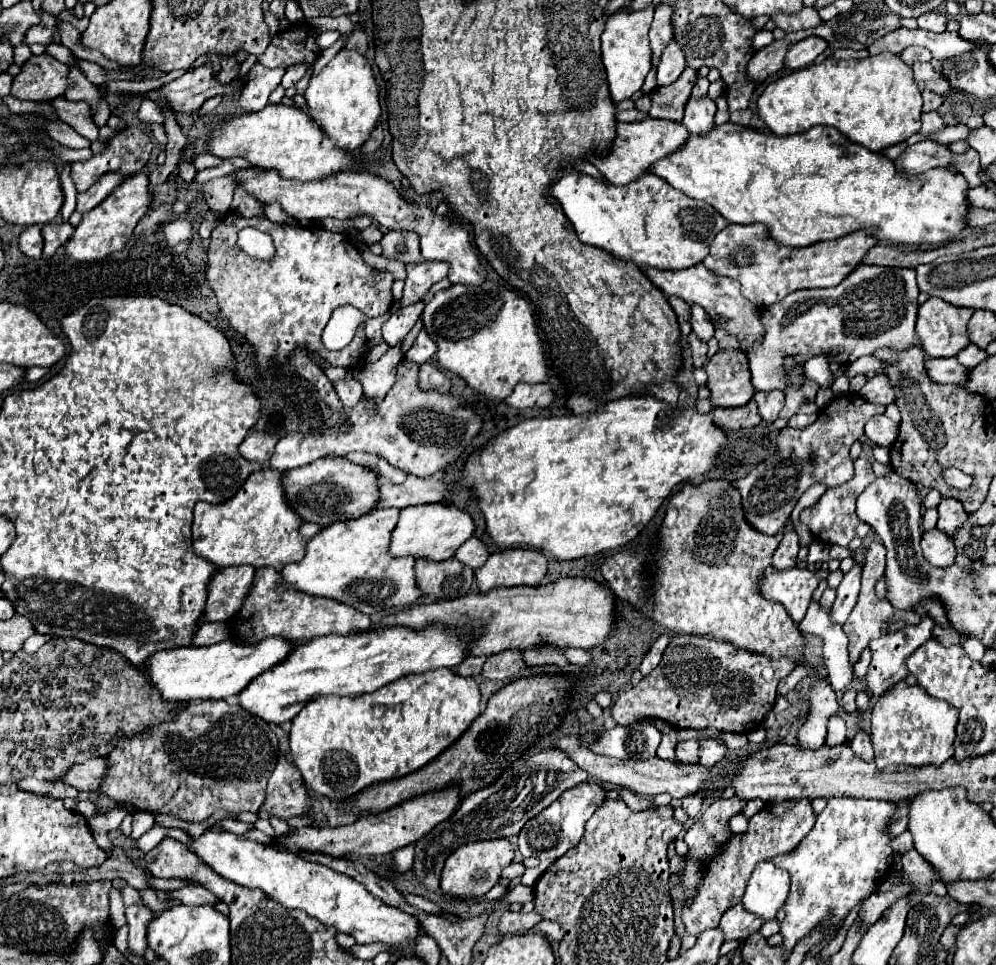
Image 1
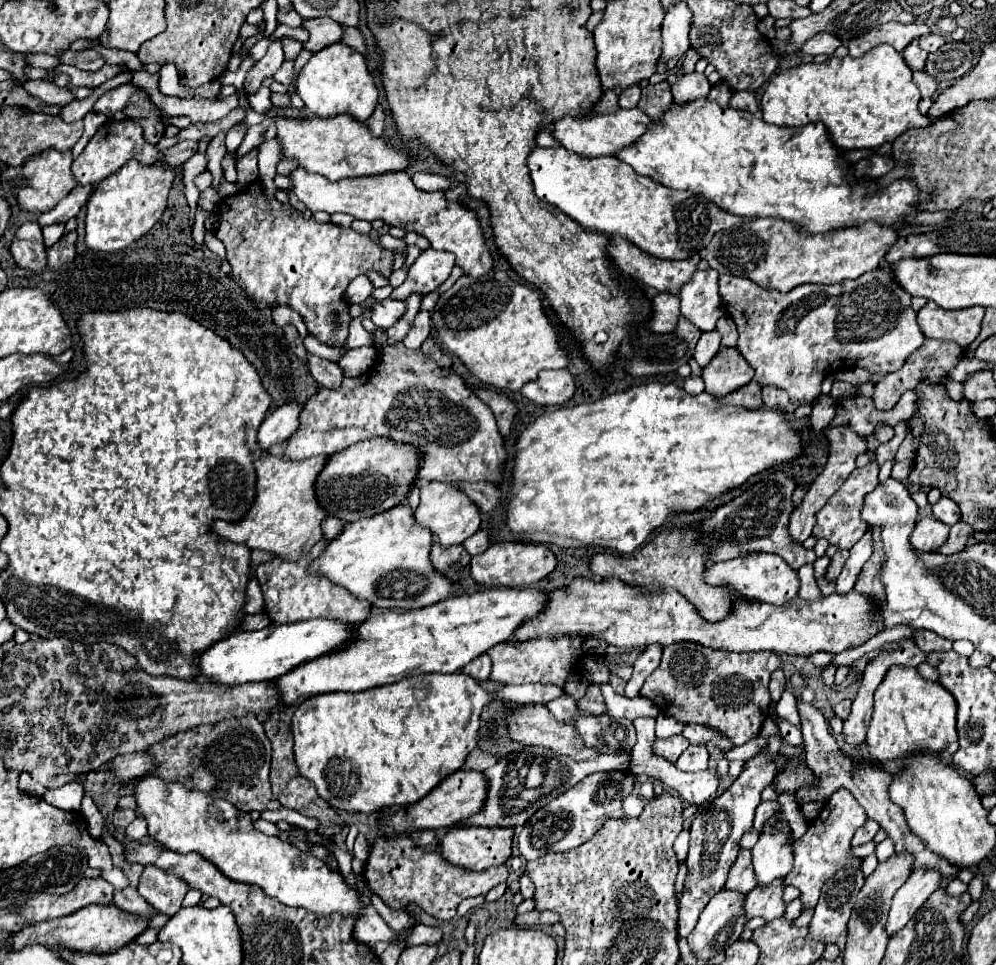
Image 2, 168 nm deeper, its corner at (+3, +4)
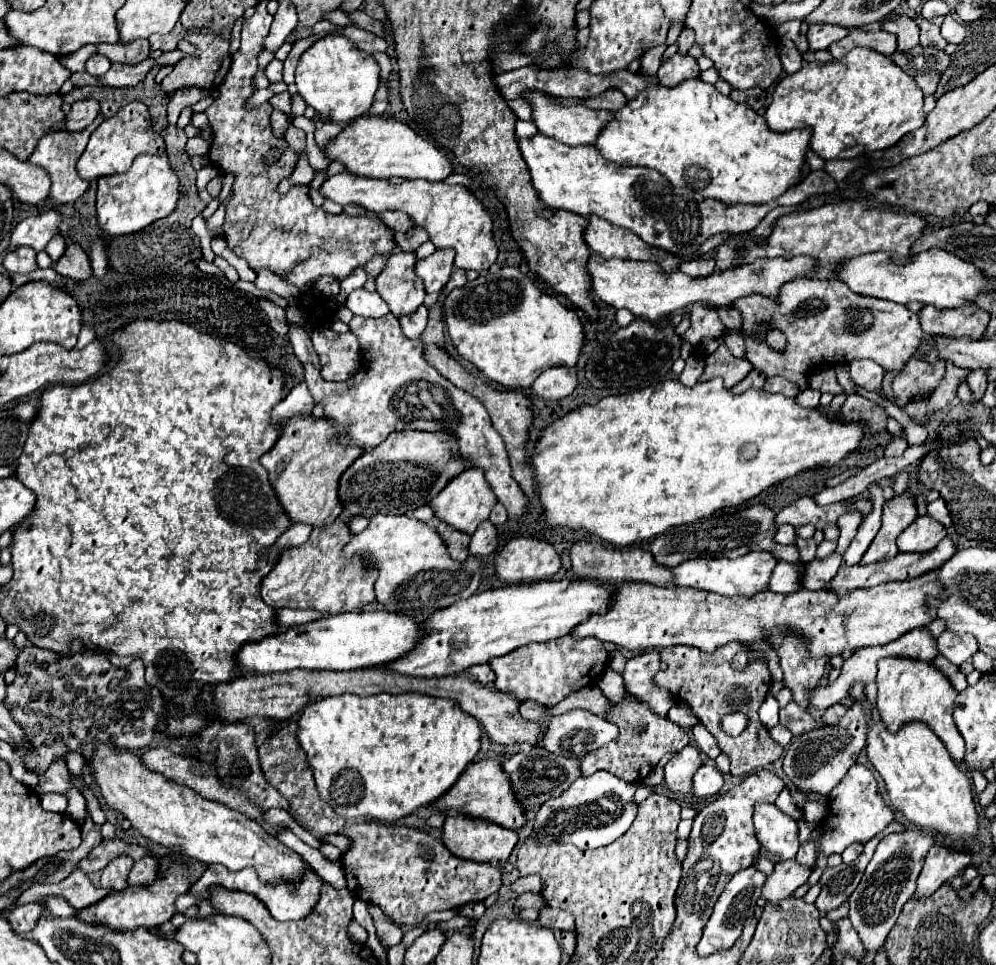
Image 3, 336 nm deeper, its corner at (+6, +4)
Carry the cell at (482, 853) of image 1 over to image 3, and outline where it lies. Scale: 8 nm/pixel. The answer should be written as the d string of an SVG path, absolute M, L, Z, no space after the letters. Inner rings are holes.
M451 813L445 819L443 825L443 843L447 845L447 849L459 857L459 859L467 859L467 861L477 861L477 863L501 863L507 861L507 857L511 855L515 843L517 843L517 831L505 829L497 823L489 823L483 819L469 819L465 815L457 815Z

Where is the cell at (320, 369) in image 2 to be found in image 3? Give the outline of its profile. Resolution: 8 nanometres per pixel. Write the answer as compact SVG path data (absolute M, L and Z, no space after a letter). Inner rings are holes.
M291 325L289 331L291 331L291 333L289 333L289 341L291 341L291 345L293 345L295 355L301 359L301 363L311 363L311 365L315 365L315 367L319 369L319 359L317 359L317 355L315 355L315 349L313 349L313 345L311 345L311 339L309 339L309 335L303 331L303 327Z

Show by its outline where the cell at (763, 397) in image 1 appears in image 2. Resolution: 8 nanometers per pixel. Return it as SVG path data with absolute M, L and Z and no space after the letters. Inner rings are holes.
M764 387L762 389L762 399L764 399L764 405L766 407L782 407L788 415L792 415L794 413L794 405L790 403L790 397L786 395L786 391L782 391L782 389L778 389L778 387Z

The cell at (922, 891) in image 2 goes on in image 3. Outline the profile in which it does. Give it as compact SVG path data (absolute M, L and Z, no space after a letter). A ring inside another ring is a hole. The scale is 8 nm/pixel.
M933 845L925 857L923 869L917 879L917 889L913 899L925 899L931 891L937 891L949 879L961 875L969 865L969 855L963 851L953 851L943 845Z

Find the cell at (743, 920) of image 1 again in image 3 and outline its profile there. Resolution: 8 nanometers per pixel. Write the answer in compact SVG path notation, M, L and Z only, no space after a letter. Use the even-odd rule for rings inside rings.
M795 859L787 861L787 863L777 863L773 873L767 875L765 883L763 883L763 891L761 897L767 903L781 903L781 899L791 897L791 893L807 883L811 871L803 865L799 865Z

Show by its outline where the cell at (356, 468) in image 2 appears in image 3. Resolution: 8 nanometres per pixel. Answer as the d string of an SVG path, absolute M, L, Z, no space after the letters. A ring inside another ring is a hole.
M399 431L391 433L379 447L367 449L361 453L359 459L351 463L351 467L339 479L339 501L343 511L349 511L357 517L371 519L377 513L383 515L411 515L413 509L427 505L445 485L449 479L459 475L465 469L465 463L459 459L457 441L445 433L425 433L425 431Z

